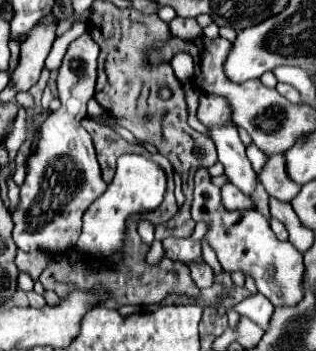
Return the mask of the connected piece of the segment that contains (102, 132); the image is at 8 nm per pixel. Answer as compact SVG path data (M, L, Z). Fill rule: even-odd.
M85 118L83 120L83 128L93 138L95 152L97 152L97 160L101 164L101 172L103 172L103 180L105 182L111 182L113 180L115 160L121 154L143 154L143 150L139 146L133 146L133 144L125 142L115 130L111 130L109 126L97 124L91 118Z

